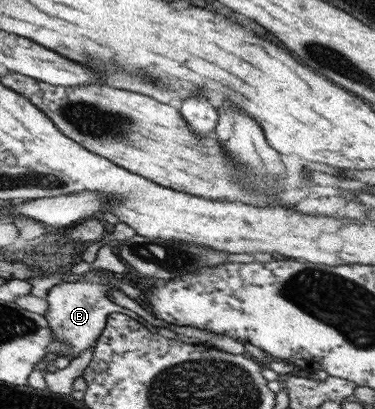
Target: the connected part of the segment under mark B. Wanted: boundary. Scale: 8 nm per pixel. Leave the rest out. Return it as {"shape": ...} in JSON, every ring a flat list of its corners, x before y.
{"shape":[[101,268,89,270,77,282,60,282,47,291,45,299,48,309,43,313,43,316,51,329,51,336,53,336,51,342,65,344,70,352,67,356,70,360,82,350,94,346,105,326,108,314,125,311,123,307,115,305,107,297,109,288,115,288,111,282,107,281,107,275,110,274]]}

